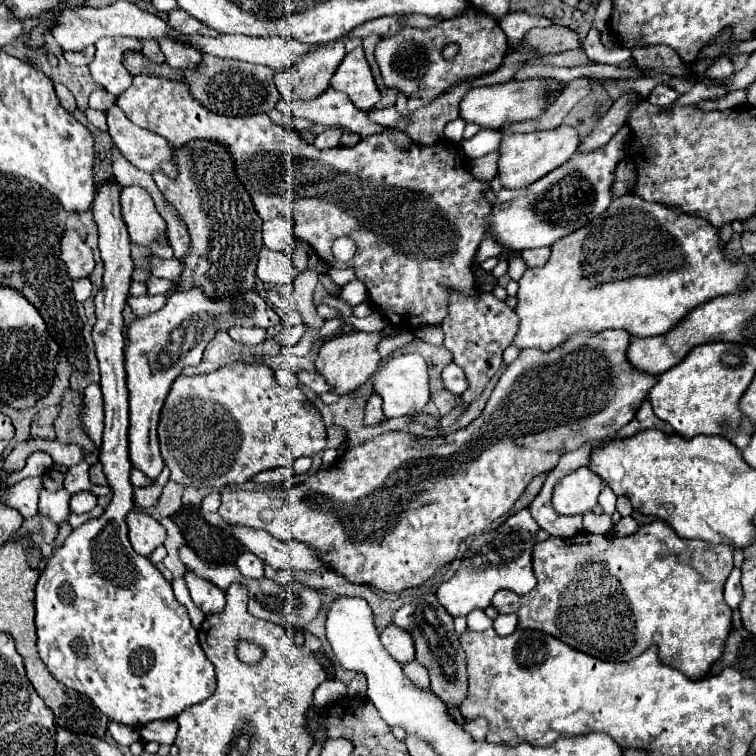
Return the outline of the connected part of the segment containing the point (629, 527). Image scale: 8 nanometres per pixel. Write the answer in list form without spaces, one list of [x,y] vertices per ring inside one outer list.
[[[625,516],[625,518],[621,518],[621,520],[615,524],[613,534],[617,534],[617,536],[627,536],[627,534],[633,534],[635,530],[637,530],[635,518],[633,518],[633,516]]]

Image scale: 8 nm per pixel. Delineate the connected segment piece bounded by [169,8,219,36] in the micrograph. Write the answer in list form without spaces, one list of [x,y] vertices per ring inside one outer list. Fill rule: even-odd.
[[[175,8],[173,12],[169,12],[169,26],[183,34],[183,36],[219,36],[219,32],[211,30],[209,26],[205,26],[203,22],[197,22],[197,18],[185,14],[185,10]]]

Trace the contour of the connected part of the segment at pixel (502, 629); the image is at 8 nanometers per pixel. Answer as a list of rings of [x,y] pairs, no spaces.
[[[499,614],[493,620],[493,628],[499,636],[507,636],[509,632],[513,632],[517,628],[517,616],[515,614]]]

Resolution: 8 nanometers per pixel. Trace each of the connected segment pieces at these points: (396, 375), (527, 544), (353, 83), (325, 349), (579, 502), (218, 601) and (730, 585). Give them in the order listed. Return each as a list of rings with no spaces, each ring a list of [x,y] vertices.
[[[403,354],[391,358],[381,372],[375,374],[375,392],[383,398],[385,418],[415,416],[429,402],[429,384],[427,384],[427,364],[419,354]]]
[[[521,510],[509,516],[499,528],[475,536],[469,546],[471,554],[465,554],[461,558],[455,576],[437,588],[439,604],[445,606],[445,610],[453,618],[457,618],[467,616],[473,610],[485,610],[493,594],[501,588],[515,594],[527,594],[535,586],[535,576],[531,570],[531,550],[537,530],[539,526],[533,522],[533,518],[529,518],[529,510]]]
[[[355,48],[343,58],[343,62],[339,64],[337,72],[331,78],[331,88],[347,94],[349,100],[359,110],[365,110],[365,112],[371,110],[379,102],[381,94],[375,86],[363,48]]]
[[[345,332],[341,336],[335,336],[321,344],[317,358],[315,358],[315,370],[327,380],[331,392],[343,396],[357,388],[361,388],[377,370],[381,358],[375,352],[375,346],[379,344],[383,336],[379,332],[367,334],[367,332]]]
[[[577,468],[563,476],[553,490],[553,508],[559,514],[585,514],[597,504],[603,480],[589,468]]]
[[[187,568],[185,576],[183,576],[187,588],[189,588],[189,594],[191,594],[191,600],[195,602],[195,606],[201,608],[201,612],[205,616],[209,614],[215,614],[215,612],[221,612],[223,606],[225,606],[225,592],[221,592],[213,582],[197,576],[193,570]]]
[[[733,568],[733,572],[729,574],[729,578],[725,582],[725,602],[729,604],[729,608],[735,610],[735,608],[739,608],[741,598],[743,598],[743,592],[741,592],[741,570]]]

